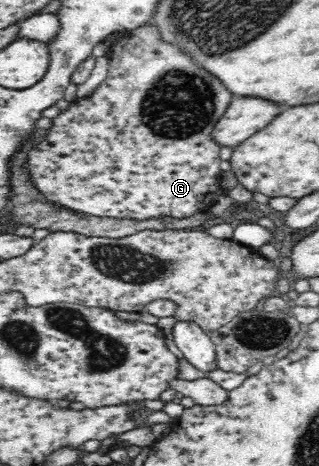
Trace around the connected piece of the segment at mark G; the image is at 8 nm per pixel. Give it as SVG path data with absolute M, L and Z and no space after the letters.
M134 28L129 31L121 31L108 43L108 75L107 78L88 97L77 98L70 103L67 110L61 111L57 118L53 118L53 126L46 130L46 136L41 143L38 143L33 150L27 154L27 164L25 172L27 183L42 195L42 200L58 206L73 210L75 213L83 213L93 217L107 217L116 219L133 219L134 221L148 221L150 218L171 217L177 220L186 219L196 212L208 212L222 192L220 186L221 164L220 150L215 145L212 138L212 131L215 124L223 117L228 109L233 96L225 92L223 84L217 82L217 78L205 74L205 72L195 72L201 70L199 66L193 66L181 50L173 50L173 46L165 46L161 38L157 38L157 30L151 28Z

